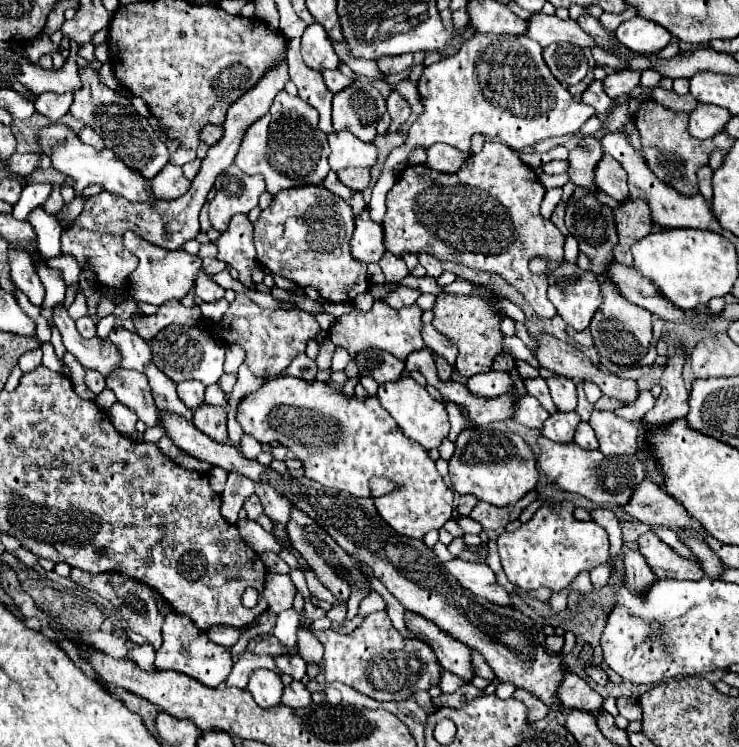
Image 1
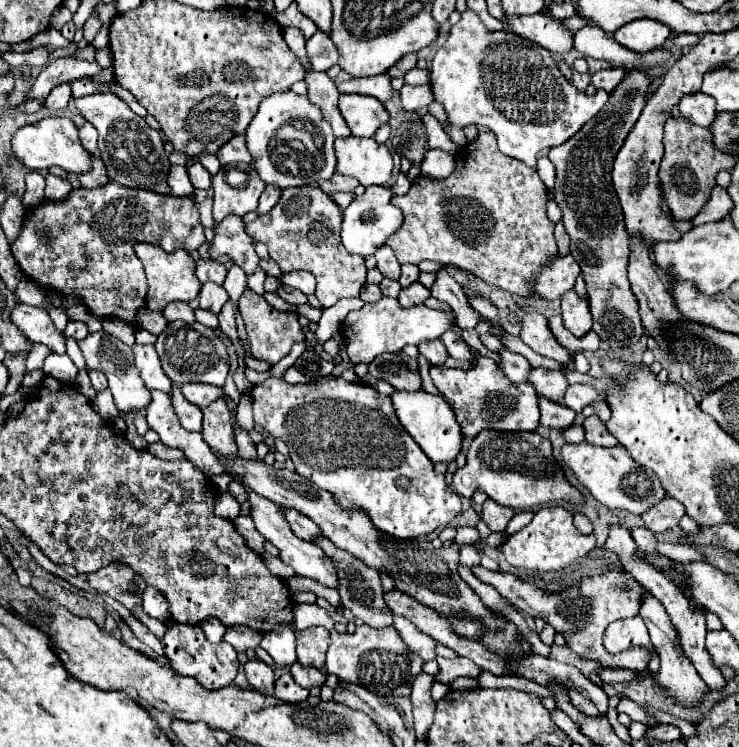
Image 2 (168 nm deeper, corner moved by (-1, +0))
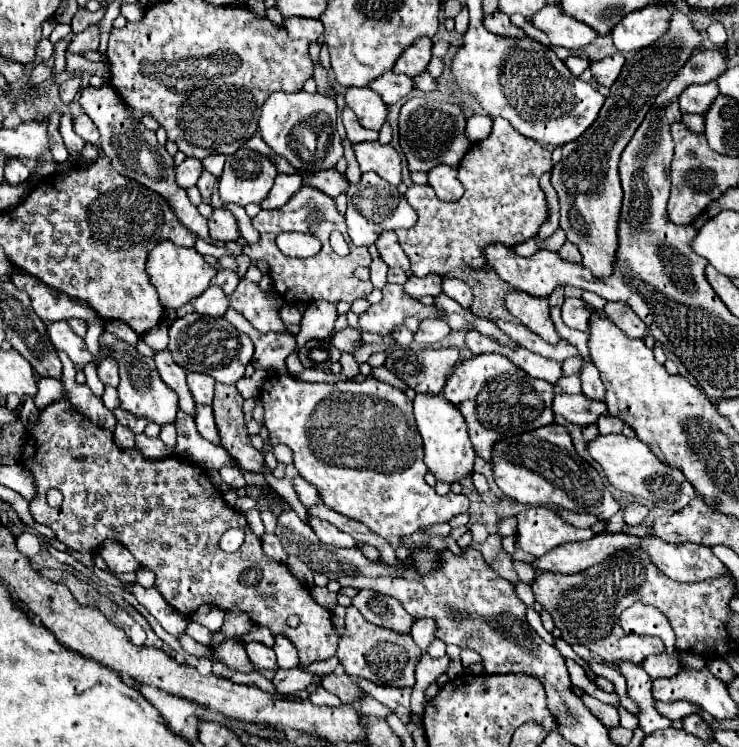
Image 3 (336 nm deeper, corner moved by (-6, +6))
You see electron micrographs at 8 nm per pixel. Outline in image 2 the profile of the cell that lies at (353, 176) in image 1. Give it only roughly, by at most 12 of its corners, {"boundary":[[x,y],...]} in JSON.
{"boundary":[[335,172],[327,182],[319,182],[325,194],[353,192],[357,178]]}

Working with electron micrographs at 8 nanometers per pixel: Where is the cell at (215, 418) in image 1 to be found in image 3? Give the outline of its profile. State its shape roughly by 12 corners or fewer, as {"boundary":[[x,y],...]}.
{"boundary":[[216,382],[214,416],[222,446],[242,470],[262,474],[250,444],[242,394]]}

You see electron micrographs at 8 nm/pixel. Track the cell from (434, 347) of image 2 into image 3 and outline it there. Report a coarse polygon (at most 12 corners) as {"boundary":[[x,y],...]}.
{"boundary":[[426,318],[420,322],[414,340],[432,346],[450,334],[444,320]]}

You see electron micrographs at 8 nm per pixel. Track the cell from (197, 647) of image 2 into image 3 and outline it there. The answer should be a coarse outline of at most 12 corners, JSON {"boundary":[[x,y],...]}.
{"boundary":[[236,640],[214,648],[220,662],[232,670],[252,672],[254,664]]}

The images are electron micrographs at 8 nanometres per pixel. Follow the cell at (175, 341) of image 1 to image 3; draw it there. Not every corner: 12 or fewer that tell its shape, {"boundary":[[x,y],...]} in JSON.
{"boundary":[[186,314],[168,350],[184,370],[236,384],[254,344],[228,320]]}

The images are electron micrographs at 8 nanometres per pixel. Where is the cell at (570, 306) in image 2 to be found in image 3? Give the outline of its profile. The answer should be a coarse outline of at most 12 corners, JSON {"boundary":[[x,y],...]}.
{"boundary":[[566,298],[562,322],[574,330],[588,330],[594,312],[580,298]]}

